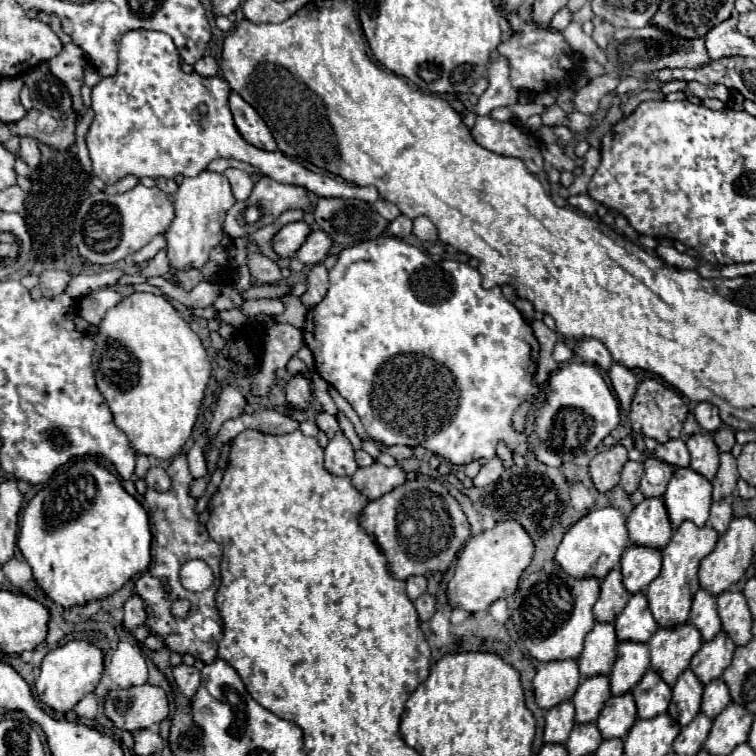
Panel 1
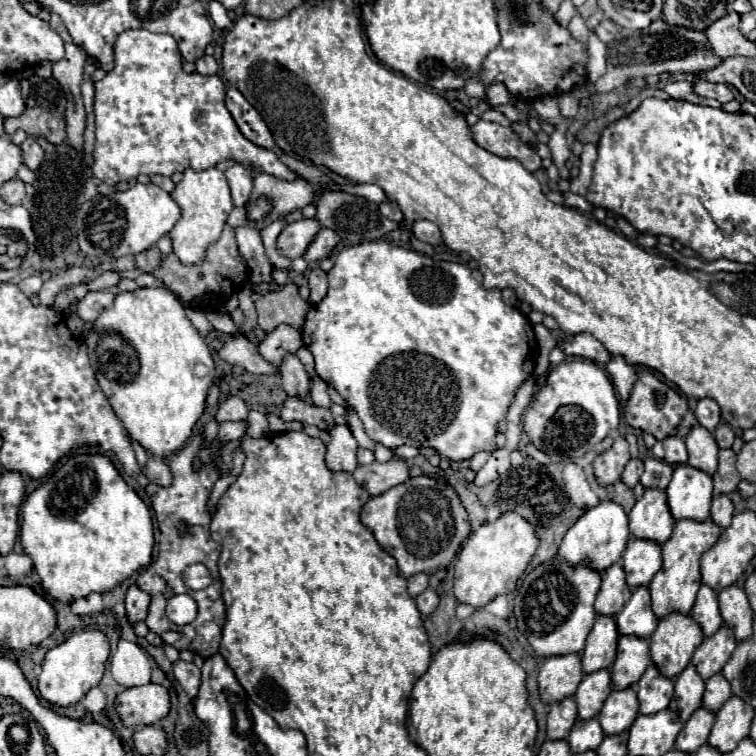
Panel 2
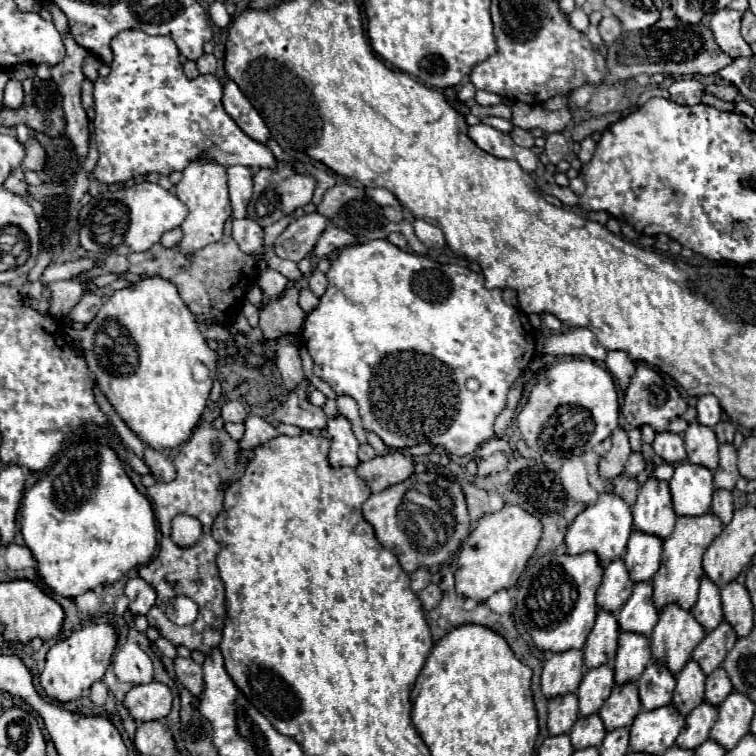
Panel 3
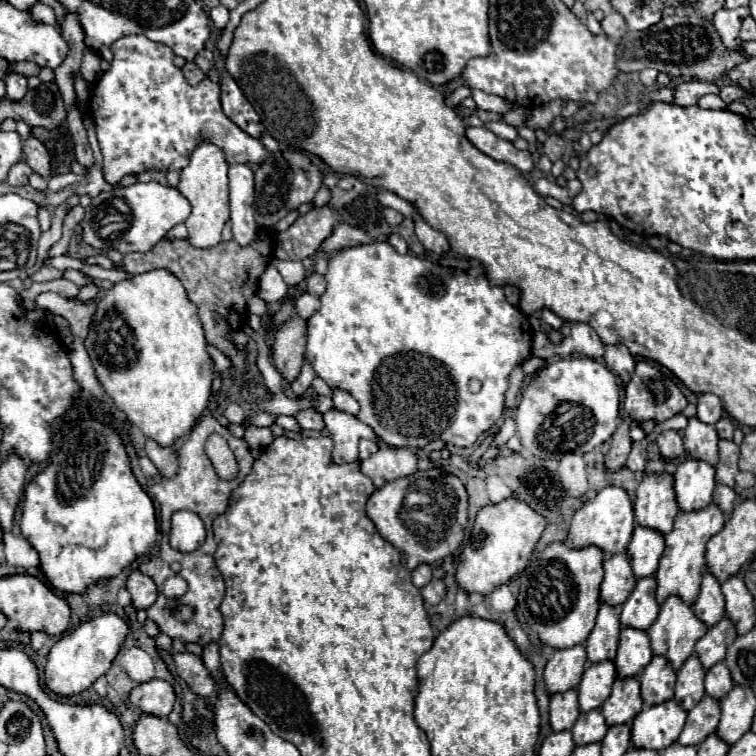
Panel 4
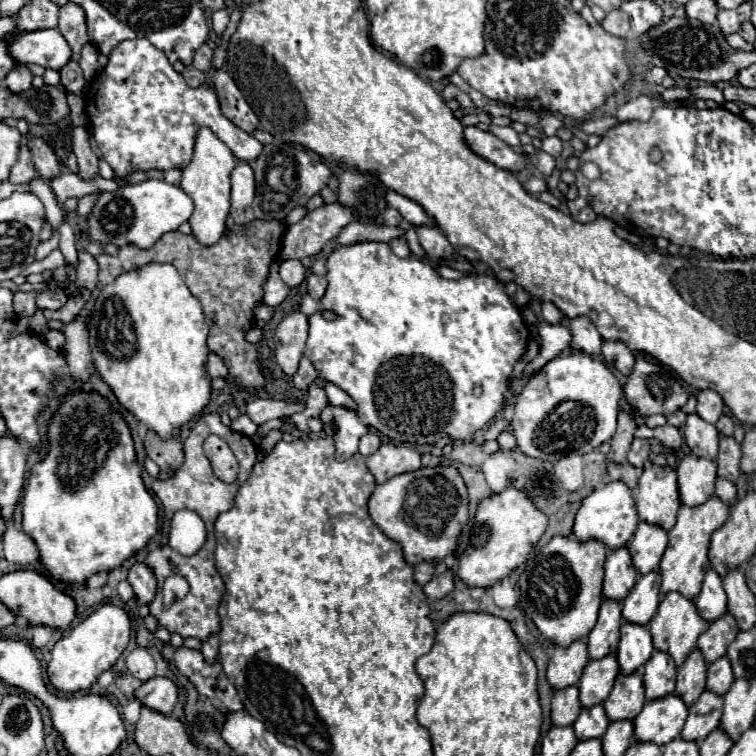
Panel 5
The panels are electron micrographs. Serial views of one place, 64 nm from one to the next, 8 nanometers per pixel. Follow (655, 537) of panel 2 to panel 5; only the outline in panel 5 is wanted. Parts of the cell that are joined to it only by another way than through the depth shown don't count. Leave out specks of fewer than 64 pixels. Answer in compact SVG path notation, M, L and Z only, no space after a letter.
M646 464L644 474L638 480L634 500L640 520L670 530L680 508L676 470L670 466L662 468L656 464Z

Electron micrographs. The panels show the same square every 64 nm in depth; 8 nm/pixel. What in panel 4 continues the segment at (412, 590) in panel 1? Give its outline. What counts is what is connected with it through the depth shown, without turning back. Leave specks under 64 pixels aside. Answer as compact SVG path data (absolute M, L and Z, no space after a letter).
M420 564L416 570L412 570L412 582L416 588L426 586L432 580L432 570L428 564Z

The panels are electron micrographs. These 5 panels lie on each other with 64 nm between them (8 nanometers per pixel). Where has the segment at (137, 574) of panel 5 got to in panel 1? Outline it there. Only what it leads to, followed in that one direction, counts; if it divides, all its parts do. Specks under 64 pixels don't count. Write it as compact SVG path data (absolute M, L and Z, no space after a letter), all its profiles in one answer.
M132 596L126 604L124 604L124 630L126 632L134 632L134 628L142 626L146 622L146 612L144 612L144 602L140 600L140 596Z

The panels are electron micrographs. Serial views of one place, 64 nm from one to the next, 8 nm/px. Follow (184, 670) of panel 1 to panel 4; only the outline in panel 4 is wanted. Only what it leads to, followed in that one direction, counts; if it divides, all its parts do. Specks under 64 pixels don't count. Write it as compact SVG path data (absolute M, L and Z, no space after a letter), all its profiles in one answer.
M190 652L184 654L174 654L174 662L176 662L176 674L190 686L190 690L198 696L210 698L216 696L220 684L216 684L210 676L208 670L204 668L202 660Z

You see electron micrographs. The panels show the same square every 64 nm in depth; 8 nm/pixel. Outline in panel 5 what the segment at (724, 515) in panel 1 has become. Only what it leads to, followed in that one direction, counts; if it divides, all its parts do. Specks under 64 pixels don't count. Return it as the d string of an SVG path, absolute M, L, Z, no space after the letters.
M718 478L716 480L716 492L714 492L716 498L720 498L724 504L732 506L734 498L736 498L736 484L730 482L730 480L724 480L724 478Z

